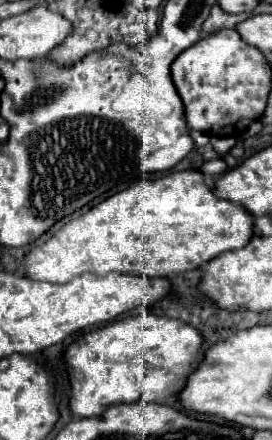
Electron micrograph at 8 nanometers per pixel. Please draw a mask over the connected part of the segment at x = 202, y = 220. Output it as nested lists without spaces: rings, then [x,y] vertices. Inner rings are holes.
[[[196,169],[174,171],[157,179],[138,179],[128,189],[104,199],[88,213],[66,223],[44,245],[26,255],[26,277],[66,283],[82,273],[112,271],[166,277],[208,263],[224,251],[246,247],[254,219],[228,199],[218,199]]]

